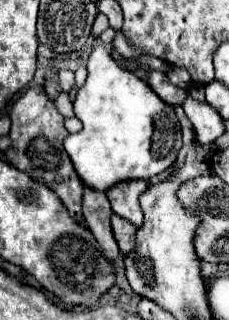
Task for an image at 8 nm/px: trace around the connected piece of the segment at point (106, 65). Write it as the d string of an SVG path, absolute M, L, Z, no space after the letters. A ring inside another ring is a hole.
M105 46L93 48L87 70L87 82L75 98L75 116L83 122L83 130L63 140L81 182L91 190L107 192L121 182L147 182L169 170L181 148L181 126L173 108L133 72L119 68Z

